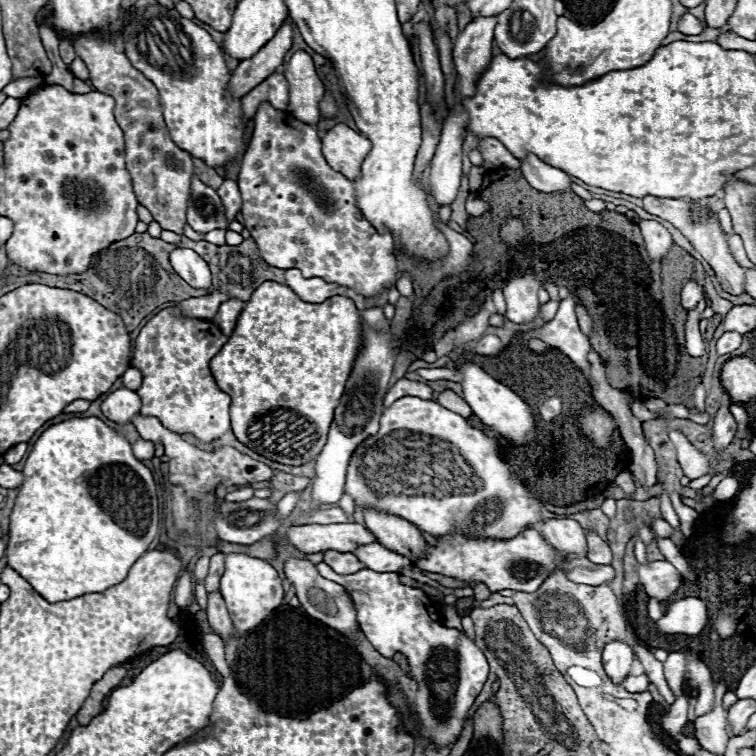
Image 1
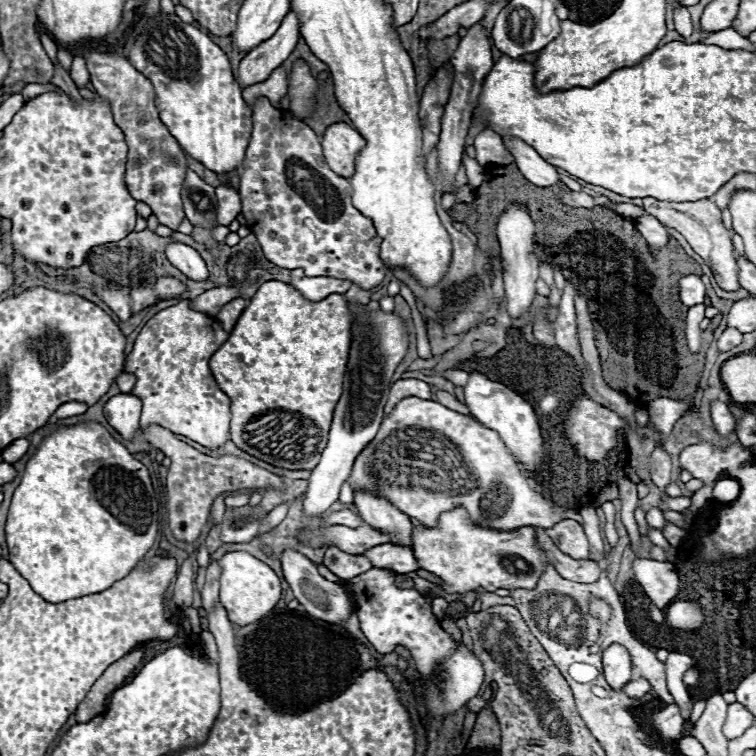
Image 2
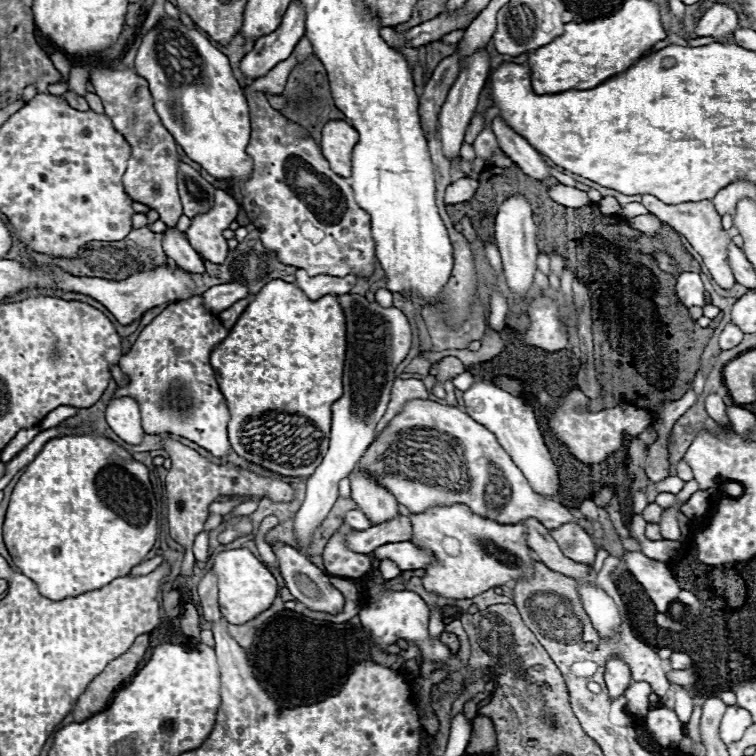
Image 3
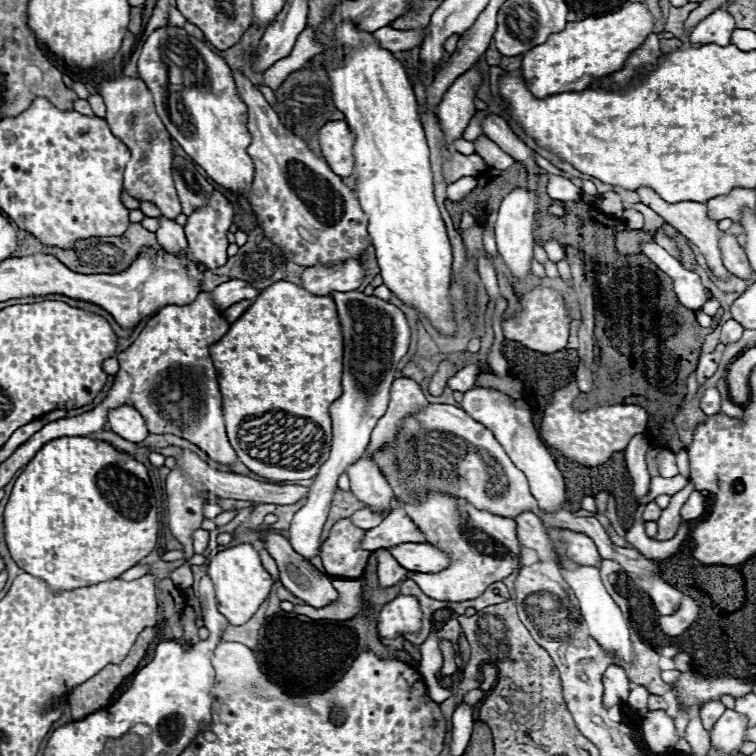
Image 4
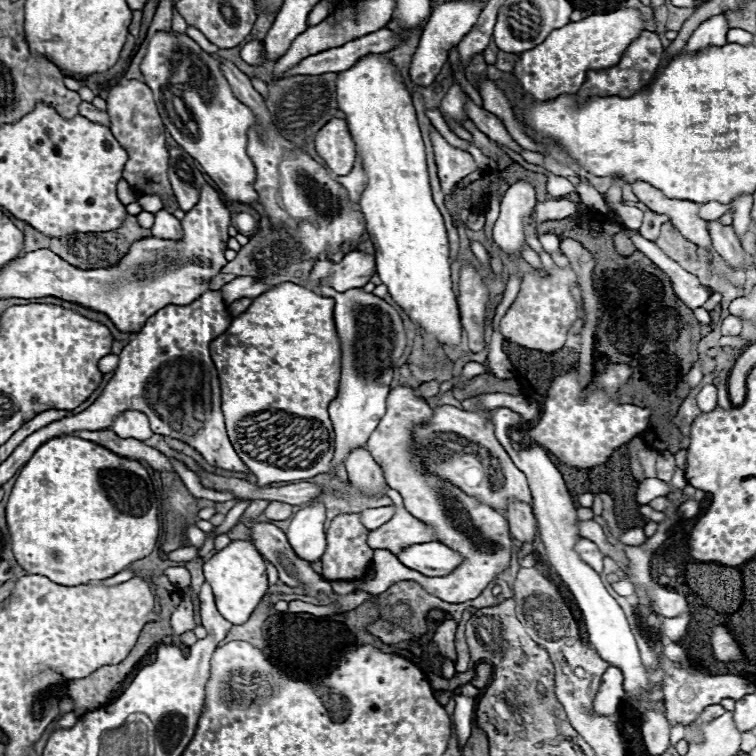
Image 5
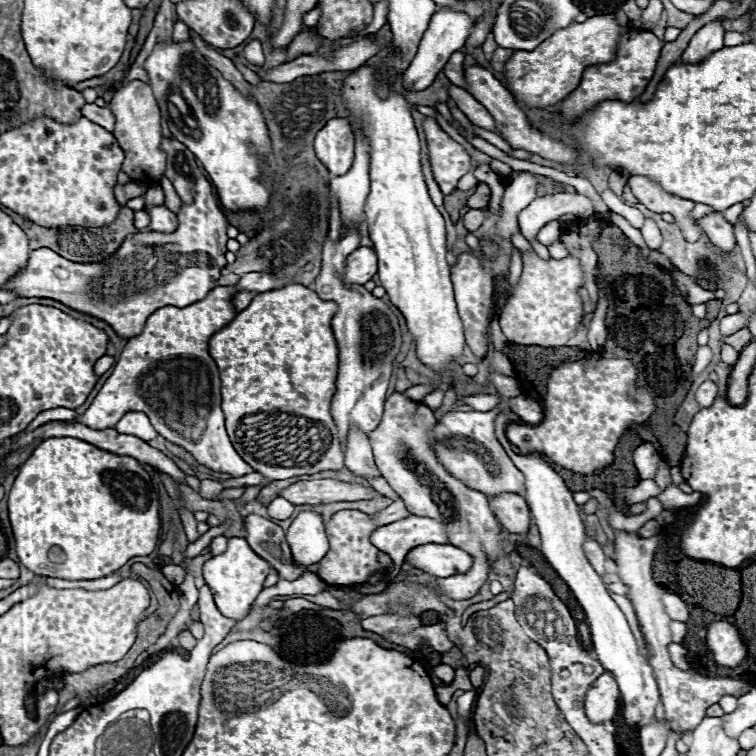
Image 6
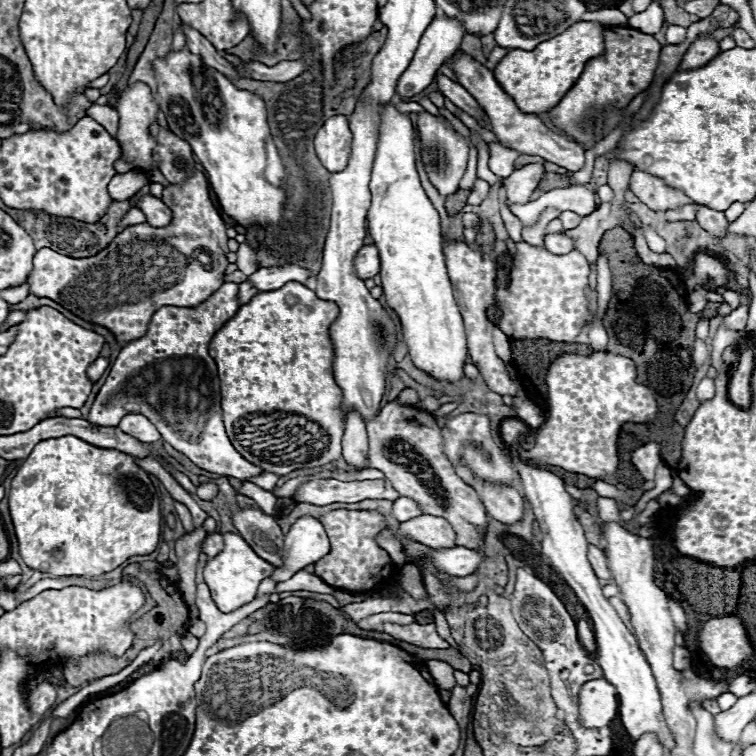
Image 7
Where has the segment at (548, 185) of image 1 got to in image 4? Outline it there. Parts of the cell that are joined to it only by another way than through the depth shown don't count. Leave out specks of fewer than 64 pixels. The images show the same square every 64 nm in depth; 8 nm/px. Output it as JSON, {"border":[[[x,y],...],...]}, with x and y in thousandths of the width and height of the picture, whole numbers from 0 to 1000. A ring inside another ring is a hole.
{"border":[[[643,153],[638,161],[638,169],[640,169],[640,177],[651,188],[656,188],[669,204],[675,204],[683,214],[688,214],[696,222],[696,228],[714,230],[714,220],[709,217],[709,212],[704,206],[706,198],[698,196],[685,183],[685,177],[677,172],[677,167],[664,153]]]}

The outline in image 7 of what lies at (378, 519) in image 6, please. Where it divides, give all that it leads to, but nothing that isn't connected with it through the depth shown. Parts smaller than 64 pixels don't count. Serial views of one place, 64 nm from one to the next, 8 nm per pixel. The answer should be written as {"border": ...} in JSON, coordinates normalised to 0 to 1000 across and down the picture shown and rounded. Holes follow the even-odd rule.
{"border":[[[526,659],[526,661],[521,661],[519,677],[516,677],[516,683],[519,683],[521,688],[526,688],[526,690],[537,690],[540,685],[550,685],[550,683],[556,683],[556,680],[558,680],[558,677],[556,677],[553,667],[545,664],[542,659]]]}

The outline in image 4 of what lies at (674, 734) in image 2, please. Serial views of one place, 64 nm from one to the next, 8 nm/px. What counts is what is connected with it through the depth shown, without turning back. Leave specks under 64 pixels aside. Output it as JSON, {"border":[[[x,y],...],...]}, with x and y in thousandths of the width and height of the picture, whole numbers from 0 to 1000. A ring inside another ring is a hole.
{"border":[[[860,939],[852,947],[849,968],[865,997],[876,997],[886,992],[899,979],[899,974],[894,971],[892,950],[884,947],[878,939]]]}

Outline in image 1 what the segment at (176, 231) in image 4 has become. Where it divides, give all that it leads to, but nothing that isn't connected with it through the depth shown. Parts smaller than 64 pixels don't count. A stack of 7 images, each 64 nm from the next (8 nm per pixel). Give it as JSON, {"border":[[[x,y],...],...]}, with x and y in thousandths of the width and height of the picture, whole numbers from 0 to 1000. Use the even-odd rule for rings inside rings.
{"border":[[[233,328],[225,333],[225,347],[233,362],[246,370],[254,381],[278,381],[280,365],[275,349],[251,328]]]}

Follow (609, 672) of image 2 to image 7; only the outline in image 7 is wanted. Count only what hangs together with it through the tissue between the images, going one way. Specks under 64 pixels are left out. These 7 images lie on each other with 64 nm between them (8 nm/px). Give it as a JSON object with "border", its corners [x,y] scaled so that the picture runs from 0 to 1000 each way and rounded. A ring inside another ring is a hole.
{"border":[[[780,899],[767,913],[767,955],[775,963],[799,963],[817,939],[815,910],[802,899]]]}

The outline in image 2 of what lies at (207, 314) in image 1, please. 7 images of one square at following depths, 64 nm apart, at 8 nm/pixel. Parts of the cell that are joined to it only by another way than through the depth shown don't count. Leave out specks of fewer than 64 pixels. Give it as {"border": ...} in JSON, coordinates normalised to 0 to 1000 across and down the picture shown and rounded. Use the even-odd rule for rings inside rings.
{"border":[[[288,378],[288,381],[280,381],[259,394],[254,394],[254,405],[259,405],[259,410],[270,410],[270,415],[280,415],[286,418],[288,410],[302,402],[304,397],[315,394],[315,384],[312,381],[299,381],[299,378]]]}

